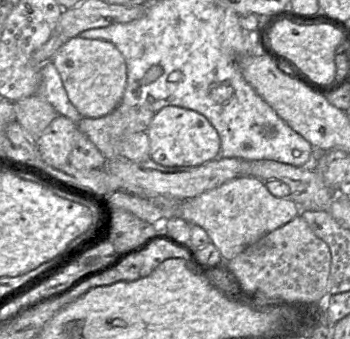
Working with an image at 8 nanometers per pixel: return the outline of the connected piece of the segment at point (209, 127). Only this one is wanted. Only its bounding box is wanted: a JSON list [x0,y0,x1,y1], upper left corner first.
[147,106,221,167]

